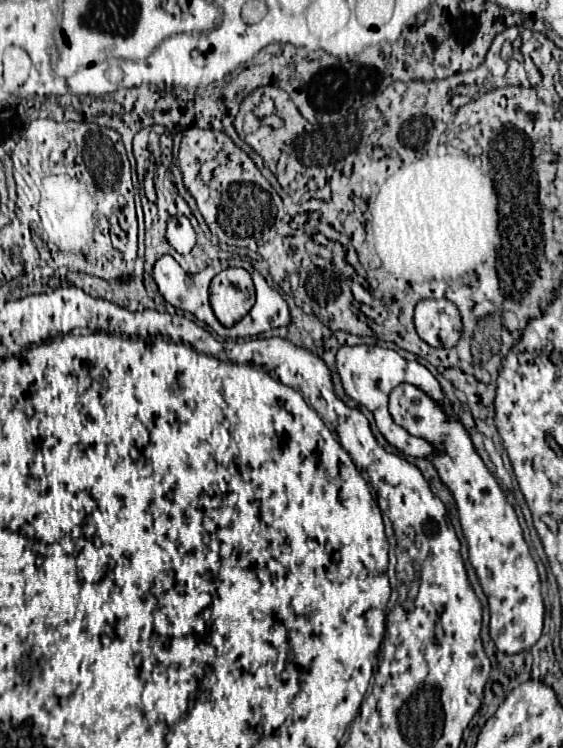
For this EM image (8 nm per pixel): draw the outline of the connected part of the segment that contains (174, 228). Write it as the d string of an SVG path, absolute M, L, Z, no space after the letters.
M175 214L167 220L167 230L165 230L165 238L169 242L169 246L179 252L179 254L189 254L193 250L193 246L197 244L197 234L195 228L191 226L189 218L183 214Z

